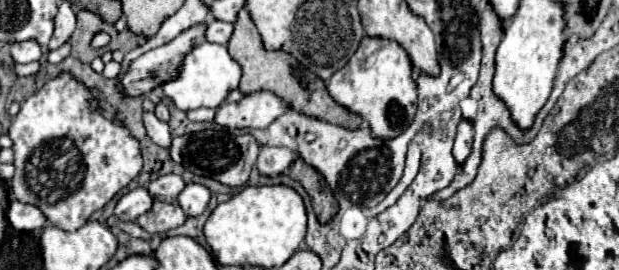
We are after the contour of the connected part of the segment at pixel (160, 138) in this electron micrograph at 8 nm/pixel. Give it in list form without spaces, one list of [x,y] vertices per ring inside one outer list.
[[[143,113],[143,121],[145,121],[145,129],[147,129],[147,135],[153,143],[157,143],[159,147],[165,147],[169,149],[171,147],[171,133],[169,133],[169,125],[159,121],[155,117],[155,113]]]

